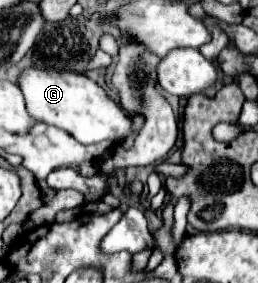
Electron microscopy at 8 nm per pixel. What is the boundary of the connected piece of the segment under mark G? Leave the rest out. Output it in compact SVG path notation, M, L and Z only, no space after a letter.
M30 68L22 72L18 86L24 92L26 108L30 114L34 114L34 118L70 132L82 144L98 144L110 140L112 144L122 146L130 136L136 136L132 118L94 80L84 74Z

